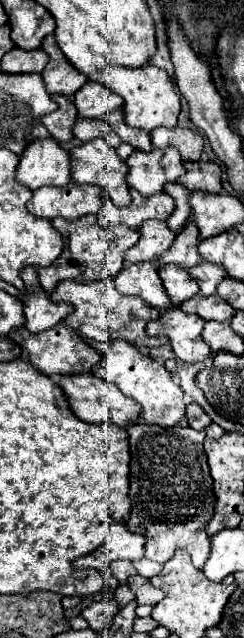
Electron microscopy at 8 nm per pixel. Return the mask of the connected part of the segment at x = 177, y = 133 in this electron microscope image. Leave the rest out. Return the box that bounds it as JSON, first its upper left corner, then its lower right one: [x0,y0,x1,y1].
[152,128,202,160]

